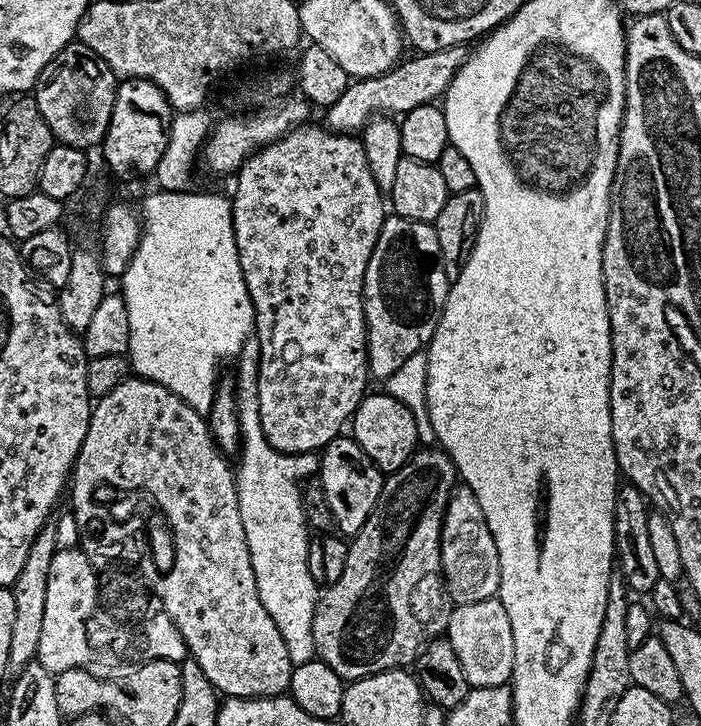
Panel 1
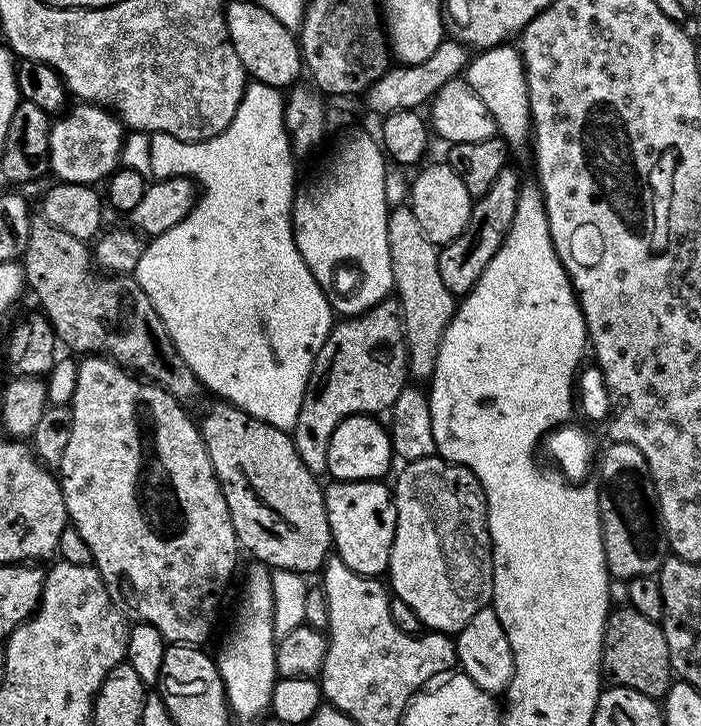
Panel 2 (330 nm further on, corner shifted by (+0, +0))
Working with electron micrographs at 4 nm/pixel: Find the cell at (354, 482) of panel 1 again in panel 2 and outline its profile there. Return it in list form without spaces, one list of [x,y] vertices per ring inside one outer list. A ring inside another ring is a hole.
[[[338,480],[329,485],[324,488],[324,501],[335,555],[358,574],[383,577],[388,570],[396,533],[393,489],[380,480]]]

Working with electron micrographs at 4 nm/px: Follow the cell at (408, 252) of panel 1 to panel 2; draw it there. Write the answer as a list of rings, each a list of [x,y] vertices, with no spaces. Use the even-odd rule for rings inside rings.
[[[395,299],[383,300],[361,316],[341,319],[316,356],[298,422],[290,429],[298,458],[311,472],[327,473],[328,443],[337,426],[351,416],[387,413],[409,380],[404,319]]]

